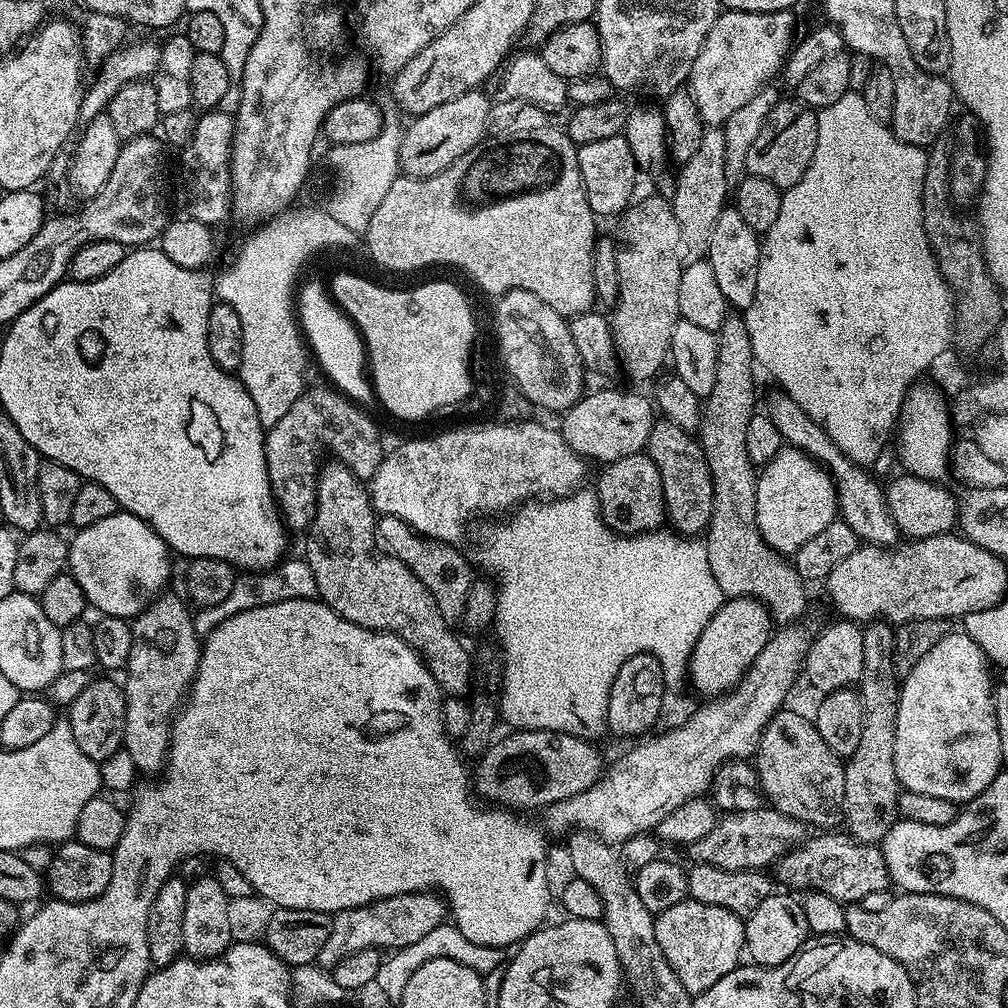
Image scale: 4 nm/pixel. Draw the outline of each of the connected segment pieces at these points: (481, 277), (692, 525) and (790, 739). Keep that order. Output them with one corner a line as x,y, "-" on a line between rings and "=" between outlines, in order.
555,126
539,128
524,132
521,136
513,136
503,142
492,142
489,148
477,146
470,149
462,158
458,158
446,170
442,170
433,176
406,176
398,175
386,198
379,203
367,231
363,233
362,240
368,243
368,252
376,264
389,268
392,272
412,272
415,268
428,268
431,264
449,264
452,268
461,268
478,287
484,292
489,292
492,298
499,298
510,290
526,290
534,294
534,298
542,298
550,310
554,310
562,317
575,318
584,312
593,311
597,303
594,290
594,256
596,254
596,224
598,217
590,210
590,202
586,202
582,174
578,170
578,158
576,157
577,145
572,143
567,131
560,132
=
657,419
650,430
650,438
646,455
652,459
654,466
658,466
658,474
662,478
662,494
664,495
664,507
667,519
677,531
688,531
692,534
700,534
708,527
708,519
712,513
712,484
711,472
707,465
706,454
701,446
686,430
678,427
673,420
=
781,710
766,726
760,744
756,747
754,771
758,781
759,791
769,805
783,816
788,816
801,826
816,828
812,830
832,830
843,821
842,794
844,793
844,764
841,757
826,746
822,734
818,734
815,723
808,720
800,712

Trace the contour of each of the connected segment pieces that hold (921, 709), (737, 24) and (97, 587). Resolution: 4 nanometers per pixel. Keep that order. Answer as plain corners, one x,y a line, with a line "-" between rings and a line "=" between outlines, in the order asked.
949,630
903,677
898,702
898,722
894,742
896,779
907,791
935,794
957,802
967,802
982,794
1002,770
998,750
998,722
994,714
994,679
988,673
990,661
978,642
963,630
=
724,10
716,17
714,26
710,26
710,34
706,34
706,42
702,42
702,50
698,50
698,58
694,58
690,77
690,91
705,125
723,126
726,118
730,118
730,114
742,110
742,106
751,102
763,89
760,87
775,72
777,75
783,69
784,62
794,47
792,35
796,32
796,20
792,15
791,11
733,12
=
118,510
114,514
110,514
110,518
102,518
102,522
94,522
94,526
86,526
85,528
79,529
75,533
76,537
71,537
70,543
68,545
68,567
67,571
70,575
78,582
78,586
82,586
82,594
84,595
85,601
89,605
92,604
97,608
97,613
103,614
105,616
123,616
125,618
134,618
137,613
144,608
144,605
149,601
150,597
153,597
160,589
158,589
162,584
170,580
170,568
168,572
168,556
170,557
170,549
167,544
165,544
164,539
162,539
159,534
152,527
147,524
142,518
138,518
134,514
125,512
123,510

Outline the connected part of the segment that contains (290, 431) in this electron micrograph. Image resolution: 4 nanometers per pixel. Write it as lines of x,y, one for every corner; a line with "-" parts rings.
305,387
294,402
294,406
286,410
285,416
273,428
267,429
264,438
264,461
268,467
268,476
272,480
272,489
278,506
287,523
291,527
293,524
300,530
307,529
316,513
316,487
318,469
321,467
320,451
323,448
328,452
333,452
337,456
335,459
348,468
361,482
371,481
386,455
386,447
384,448
383,442
380,441
380,432
376,429
375,422
368,417
369,413
359,404
349,400
343,392
337,391
335,387
327,387

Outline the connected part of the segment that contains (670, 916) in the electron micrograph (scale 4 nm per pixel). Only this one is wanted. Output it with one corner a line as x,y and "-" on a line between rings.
694,899
678,902
670,910
662,910
654,916
654,938
658,940
658,950
670,964
670,970
678,976
678,982
689,994
699,994
710,990
718,978
726,978
741,963
740,955
745,955
744,920
722,906
706,906

